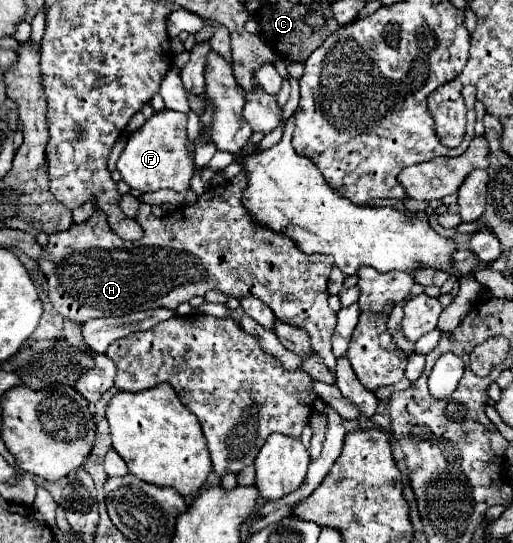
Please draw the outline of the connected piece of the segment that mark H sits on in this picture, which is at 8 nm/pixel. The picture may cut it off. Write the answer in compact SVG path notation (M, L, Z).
M240 172L236 178L226 184L210 186L198 200L180 210L168 212L162 218L156 218L150 210L150 204L140 204L136 222L142 226L144 236L136 242L120 240L108 228L104 214L94 212L84 224L70 226L64 232L48 236L48 244L42 248L42 256L36 260L38 268L44 272L48 282L52 282L52 306L68 320L88 322L92 318L124 316L148 308L172 308L188 302L194 296L204 296L208 290L220 290L226 296L256 296L270 306L274 316L292 326L304 328L310 336L312 350L322 356L330 372L336 368L336 356L332 354L332 332L336 324L336 314L328 306L328 278L334 266L332 256L304 256L282 234L268 232L258 224L252 224L246 208L242 208L242 192L248 184L248 178Z

